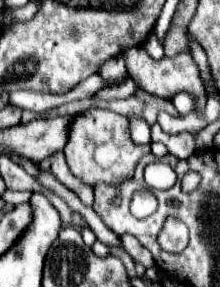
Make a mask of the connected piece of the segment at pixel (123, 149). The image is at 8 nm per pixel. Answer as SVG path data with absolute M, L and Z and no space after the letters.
M93 109L79 113L69 131L69 141L65 147L67 165L73 175L83 179L89 185L109 183L121 185L129 175L133 175L135 165L151 149L149 145L135 145L129 137L129 119L105 109Z

